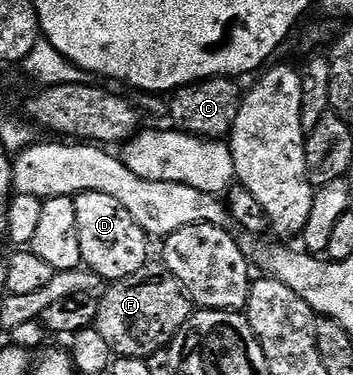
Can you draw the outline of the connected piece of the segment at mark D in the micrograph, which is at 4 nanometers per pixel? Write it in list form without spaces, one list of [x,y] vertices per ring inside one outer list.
[[[87,191],[78,193],[73,202],[75,219],[79,219],[79,251],[84,268],[97,274],[102,282],[112,283],[127,279],[127,275],[135,275],[135,271],[150,264],[151,238],[139,223],[135,223],[131,211],[127,211],[119,199],[103,195],[103,191]]]

